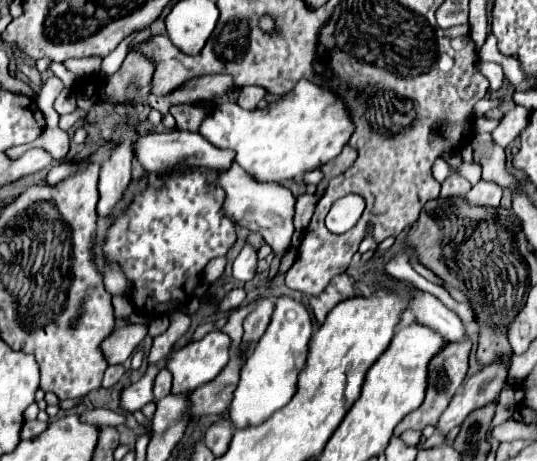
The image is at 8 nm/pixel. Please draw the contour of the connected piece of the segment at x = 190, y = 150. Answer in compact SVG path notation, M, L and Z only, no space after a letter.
M170 130L170 132L148 132L148 134L142 134L142 136L138 136L134 140L132 150L134 150L136 160L148 172L158 172L160 168L164 168L164 170L176 168L176 164L182 164L186 168L204 166L204 168L224 170L234 160L234 152L232 150L218 150L204 136L200 136L196 132L186 132L186 130Z

